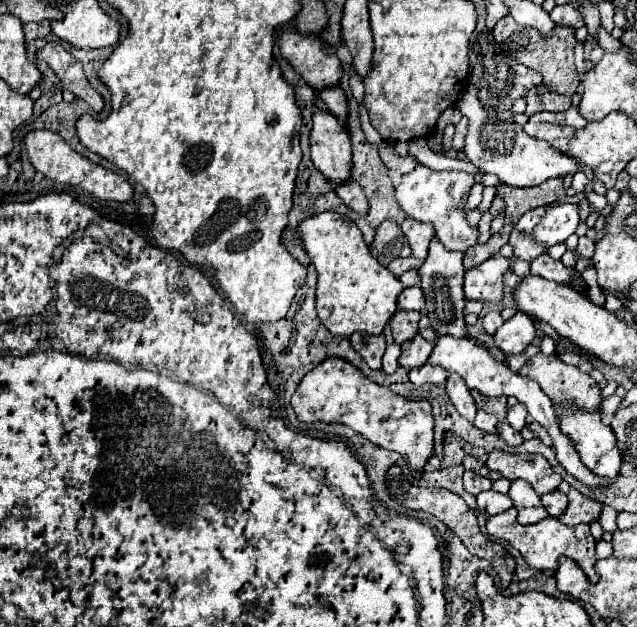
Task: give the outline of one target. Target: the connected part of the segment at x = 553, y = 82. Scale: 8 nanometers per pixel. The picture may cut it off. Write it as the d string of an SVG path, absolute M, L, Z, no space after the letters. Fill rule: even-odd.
M511 16L501 18L495 28L493 28L493 36L497 40L497 44L501 44L501 48L507 54L513 54L517 62L521 62L523 66L539 72L543 76L543 84L557 94L565 94L565 96L573 96L579 88L579 80L575 74L575 60L573 60L573 48L575 48L575 34L569 26L555 26L555 30L545 38L541 36L535 28L529 26L521 26L517 24Z

